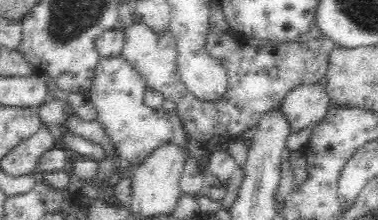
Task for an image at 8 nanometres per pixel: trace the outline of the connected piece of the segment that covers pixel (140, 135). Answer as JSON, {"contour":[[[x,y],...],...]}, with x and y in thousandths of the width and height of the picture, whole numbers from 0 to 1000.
{"contour":[[[320,250],[265,259],[243,395],[228,441],[254,491],[257,550],[272,573],[310,714],[373,750],[429,659],[463,659],[476,673],[487,718],[500,723],[500,627],[484,600],[484,555],[468,505],[426,505],[389,482],[381,464],[389,405],[389,359]]]}

